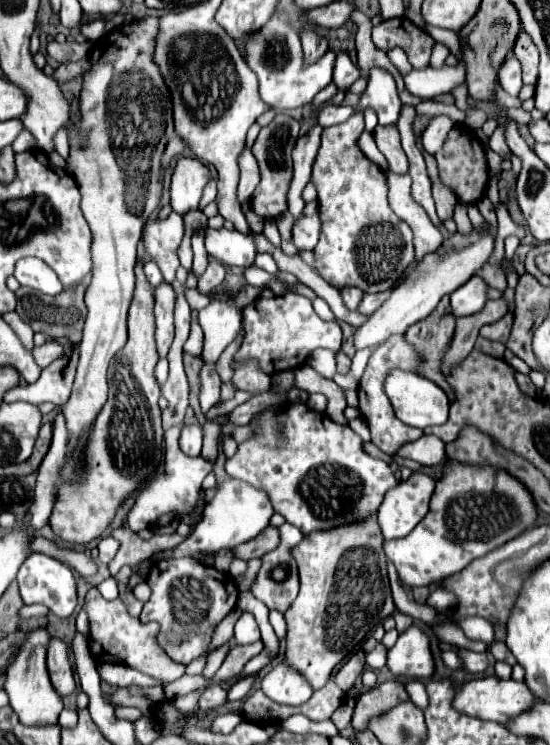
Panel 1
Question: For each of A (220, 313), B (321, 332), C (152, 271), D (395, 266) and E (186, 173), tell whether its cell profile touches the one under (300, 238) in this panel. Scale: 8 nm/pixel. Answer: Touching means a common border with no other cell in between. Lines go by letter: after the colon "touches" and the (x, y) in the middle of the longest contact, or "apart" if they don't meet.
A: apart
B: apart
C: apart
D: touches (320, 230)
E: apart

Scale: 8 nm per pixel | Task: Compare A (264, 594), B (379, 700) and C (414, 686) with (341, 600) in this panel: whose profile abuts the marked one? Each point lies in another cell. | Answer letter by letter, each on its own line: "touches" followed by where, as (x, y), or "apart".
A: touches (297, 572)
B: apart
C: apart

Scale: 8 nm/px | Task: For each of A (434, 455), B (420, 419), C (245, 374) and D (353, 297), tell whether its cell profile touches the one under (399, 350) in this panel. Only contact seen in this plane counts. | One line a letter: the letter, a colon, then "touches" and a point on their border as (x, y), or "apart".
A: touches (409, 442)
B: touches (390, 400)
C: apart
D: apart

